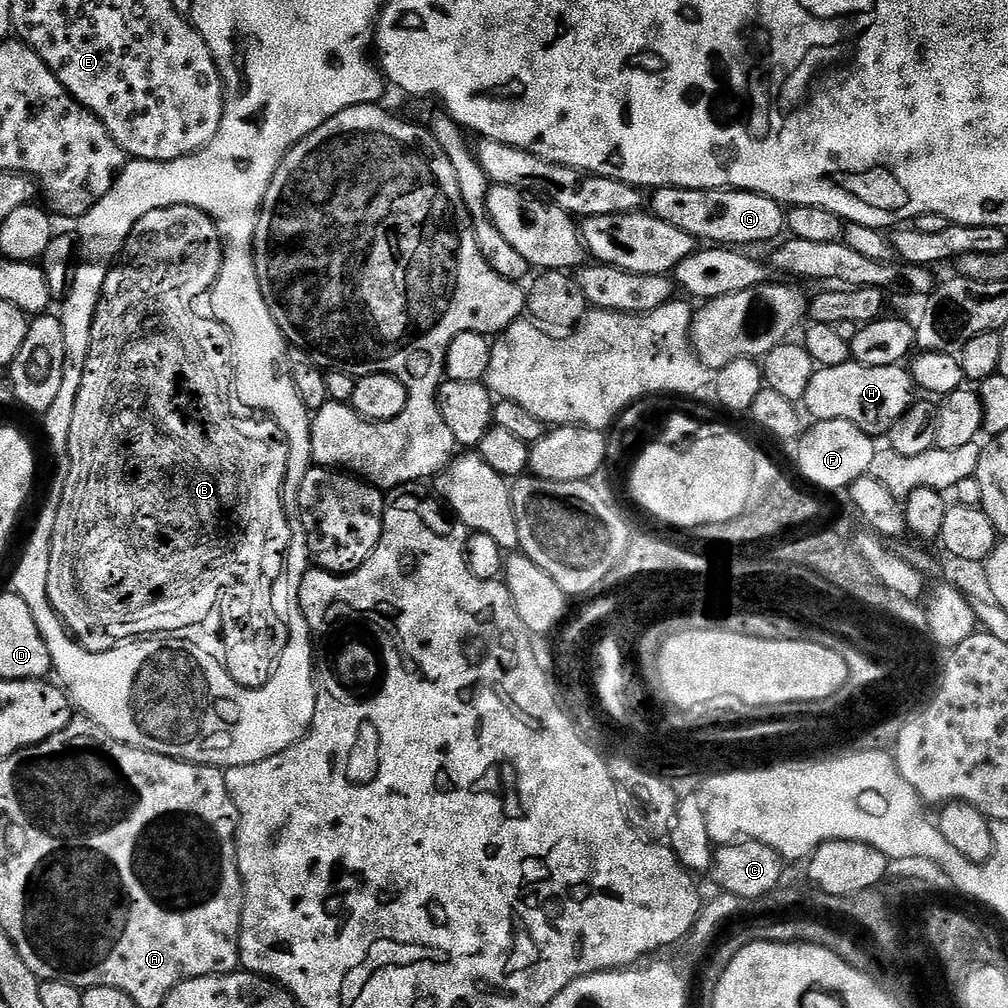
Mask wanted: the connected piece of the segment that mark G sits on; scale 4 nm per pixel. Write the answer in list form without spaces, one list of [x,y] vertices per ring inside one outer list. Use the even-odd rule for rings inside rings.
[[[658,188],[651,196],[651,215],[662,222],[670,222],[670,226],[678,226],[678,230],[686,230],[686,234],[693,236],[697,242],[707,242],[712,246],[748,246],[744,244],[779,241],[786,232],[785,205],[757,192],[731,188]]]

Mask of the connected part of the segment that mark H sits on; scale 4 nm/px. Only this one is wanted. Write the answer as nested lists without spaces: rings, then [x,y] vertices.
[[[849,362],[842,366],[817,368],[806,386],[802,408],[807,415],[809,412],[813,416],[813,421],[845,420],[858,426],[858,430],[866,435],[880,438],[890,431],[898,418],[902,418],[902,414],[906,414],[906,410],[910,410],[917,392],[912,373],[907,367],[898,364],[862,366]]]

